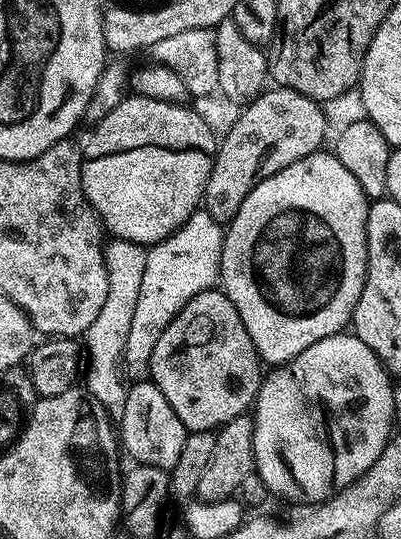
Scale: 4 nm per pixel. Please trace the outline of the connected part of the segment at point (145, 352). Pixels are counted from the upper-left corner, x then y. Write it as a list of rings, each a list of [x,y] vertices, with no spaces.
[[[197,209],[173,235],[147,248],[146,269],[142,269],[142,286],[138,289],[138,305],[134,305],[134,321],[130,321],[122,360],[123,370],[129,376],[132,374],[133,380],[140,381],[148,375],[148,358],[154,353],[158,337],[162,337],[162,329],[170,325],[172,318],[195,295],[217,286],[224,233],[225,228],[207,209]]]

